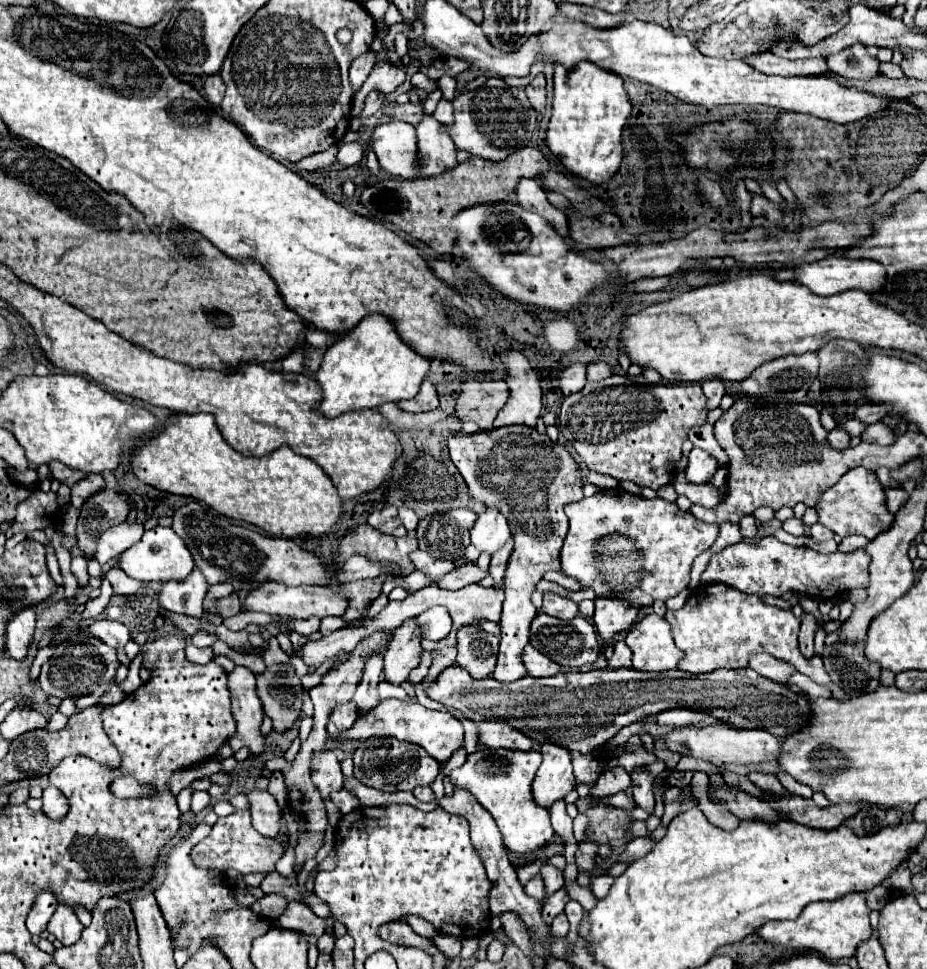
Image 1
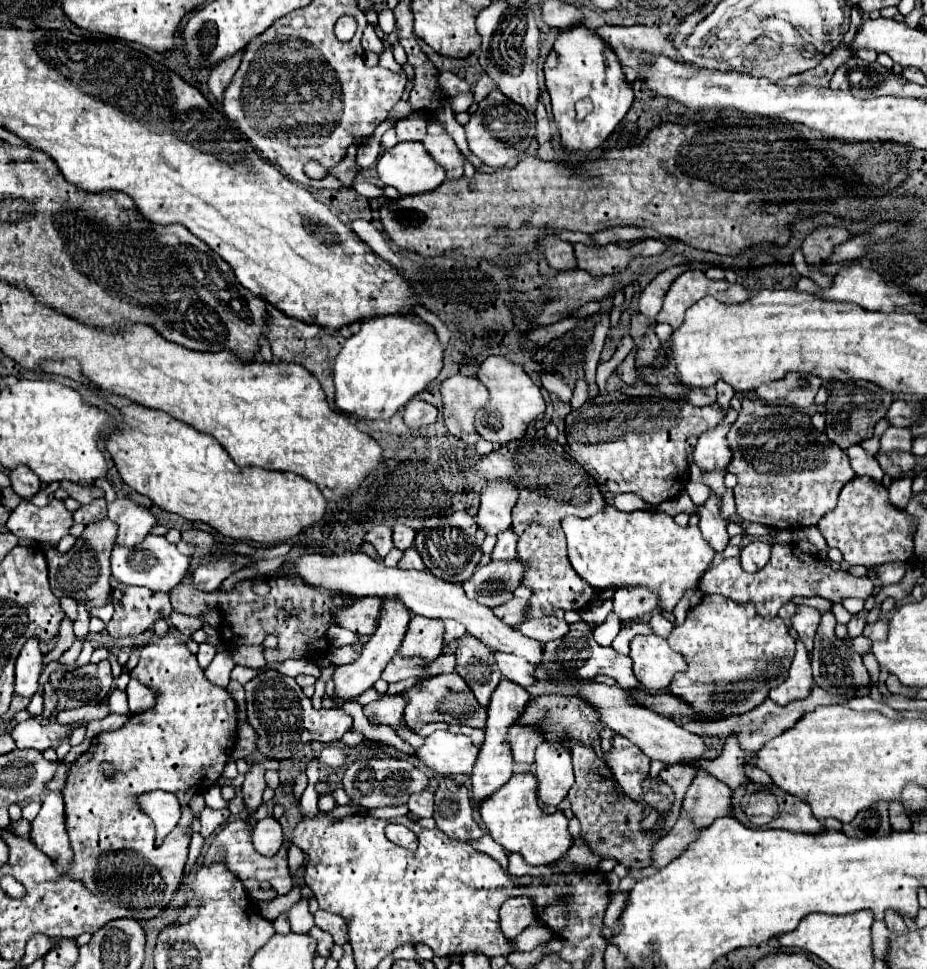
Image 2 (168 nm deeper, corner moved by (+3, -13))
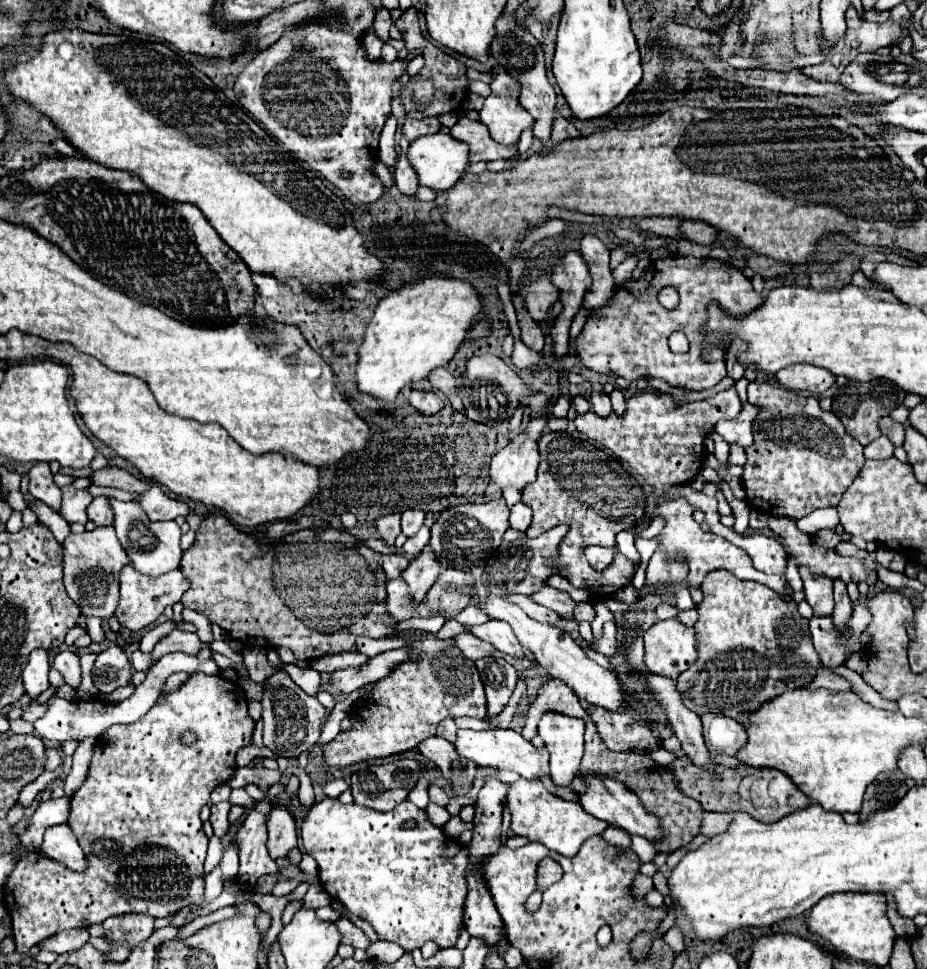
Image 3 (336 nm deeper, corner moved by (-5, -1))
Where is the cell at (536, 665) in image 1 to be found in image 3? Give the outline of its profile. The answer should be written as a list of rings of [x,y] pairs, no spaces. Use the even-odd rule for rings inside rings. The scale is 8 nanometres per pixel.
[[[488,620],[486,624],[480,624],[480,626],[468,626],[466,632],[474,634],[480,640],[486,640],[486,642],[494,644],[500,652],[504,652],[508,656],[516,656],[516,658],[524,656],[522,648],[520,648],[520,642],[516,640],[514,632],[510,630],[510,626],[506,622]]]

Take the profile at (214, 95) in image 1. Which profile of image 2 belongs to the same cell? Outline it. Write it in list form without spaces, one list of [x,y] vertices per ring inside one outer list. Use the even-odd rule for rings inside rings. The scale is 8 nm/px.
[[[242,52],[236,54],[236,56],[232,56],[232,58],[228,58],[226,62],[218,64],[218,66],[212,70],[212,74],[210,74],[210,78],[208,78],[208,88],[210,88],[212,96],[214,96],[218,102],[222,100],[222,94],[224,94],[226,86],[230,84],[234,72],[238,70],[240,58],[242,58]]]

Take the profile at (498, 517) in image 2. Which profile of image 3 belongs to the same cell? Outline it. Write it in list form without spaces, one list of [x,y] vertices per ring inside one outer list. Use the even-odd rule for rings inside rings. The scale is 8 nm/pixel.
[[[540,414],[530,420],[528,428],[520,432],[508,446],[504,446],[490,464],[490,480],[500,488],[516,486],[524,488],[536,480],[536,470],[540,462],[538,438],[546,432],[548,418],[552,414]]]

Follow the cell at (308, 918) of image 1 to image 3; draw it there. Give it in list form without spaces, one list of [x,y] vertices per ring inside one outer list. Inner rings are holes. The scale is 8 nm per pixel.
[[[340,918],[336,922],[336,926],[342,934],[342,944],[348,944],[348,946],[360,948],[360,950],[366,950],[370,946],[370,940],[366,938],[366,934],[360,928],[356,928],[348,918]]]

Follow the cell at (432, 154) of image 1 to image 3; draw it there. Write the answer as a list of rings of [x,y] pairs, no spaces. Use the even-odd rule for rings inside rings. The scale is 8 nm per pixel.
[[[460,118],[456,126],[450,130],[450,134],[470,146],[470,162],[490,162],[490,160],[512,160],[518,156],[518,146],[502,146],[494,142],[482,126],[480,120]]]

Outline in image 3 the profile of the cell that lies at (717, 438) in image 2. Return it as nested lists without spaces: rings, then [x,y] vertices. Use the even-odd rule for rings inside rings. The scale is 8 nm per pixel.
[[[742,406],[742,412],[734,420],[724,420],[716,424],[716,432],[728,442],[728,444],[740,444],[740,446],[750,446],[754,442],[752,436],[752,422],[758,414],[758,406]]]

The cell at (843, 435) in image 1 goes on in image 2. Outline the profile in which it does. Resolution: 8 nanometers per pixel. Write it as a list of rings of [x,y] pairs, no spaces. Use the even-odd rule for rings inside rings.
[[[850,446],[850,448],[846,448],[844,452],[848,454],[848,458],[850,458],[850,466],[852,466],[852,470],[854,470],[856,474],[870,476],[870,478],[876,480],[878,484],[882,482],[884,472],[882,472],[882,468],[878,466],[878,462],[876,462],[874,456],[866,454],[860,446]]]

